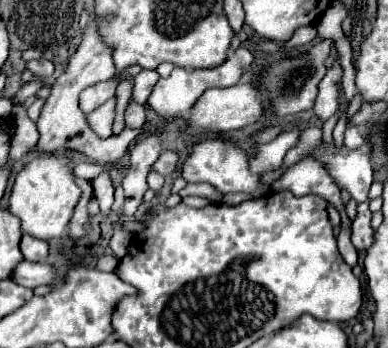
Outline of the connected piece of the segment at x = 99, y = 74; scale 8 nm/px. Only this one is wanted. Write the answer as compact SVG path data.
M97 20L89 22L87 28L85 28L85 34L83 34L83 40L79 44L79 48L75 50L75 54L69 58L67 62L67 68L63 70L63 74L53 82L51 86L51 94L49 98L45 100L45 106L41 110L41 116L37 120L37 130L39 130L39 142L37 142L37 150L41 154L51 154L51 152L81 152L85 156L89 156L91 160L95 162L101 162L103 156L125 156L127 154L127 148L133 140L137 140L141 134L143 134L143 128L137 128L137 130L129 130L125 128L119 136L111 136L107 140L101 140L89 126L87 122L87 116L81 112L81 108L77 106L77 98L79 94L87 88L87 86L93 86L97 82L105 82L109 80L113 74L115 74L115 68L113 68L113 50L111 46L107 46L103 42L103 38L99 36L97 32Z

